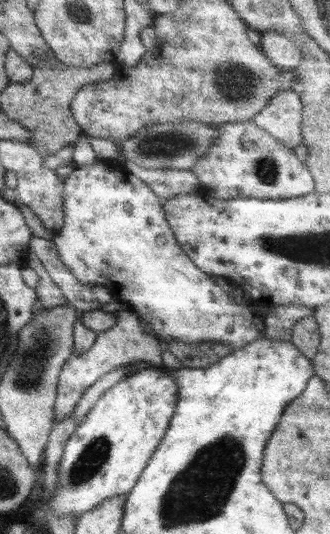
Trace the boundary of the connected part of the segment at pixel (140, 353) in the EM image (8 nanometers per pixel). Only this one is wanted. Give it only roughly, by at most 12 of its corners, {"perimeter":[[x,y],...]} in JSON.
{"perimeter":[[128,309],[74,351],[57,385],[54,423],[72,416],[109,371],[146,361],[165,369],[158,339]]}

